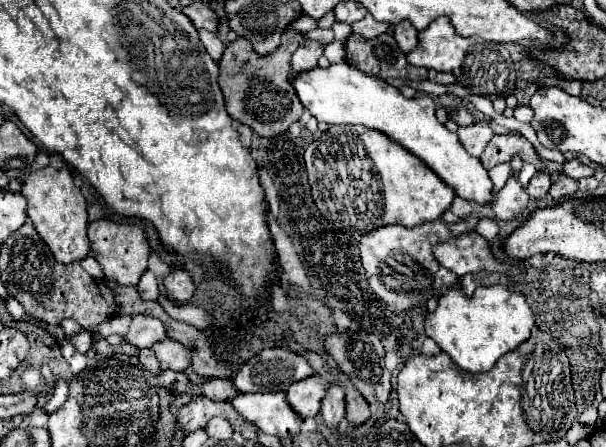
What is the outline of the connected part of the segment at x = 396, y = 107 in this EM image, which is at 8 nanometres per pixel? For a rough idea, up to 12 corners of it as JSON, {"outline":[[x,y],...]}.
{"outline":[[348,63],[300,73],[302,105],[328,125],[376,129],[454,193],[488,205],[478,157],[434,115]]}

